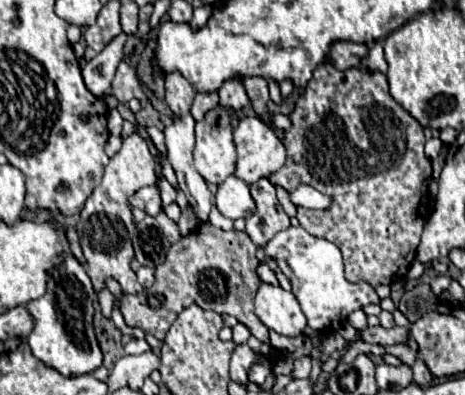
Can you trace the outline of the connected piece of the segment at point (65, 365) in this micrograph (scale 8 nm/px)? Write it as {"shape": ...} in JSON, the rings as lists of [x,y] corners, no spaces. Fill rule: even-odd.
{"shape":[[[68,253],[64,257],[64,263],[60,267],[54,267],[46,295],[28,303],[28,311],[36,321],[34,331],[28,335],[28,345],[34,357],[66,377],[88,375],[102,367],[104,357],[96,341],[92,323],[94,301],[96,291],[92,289],[90,277],[86,275],[84,267],[76,261],[76,257]]]}

